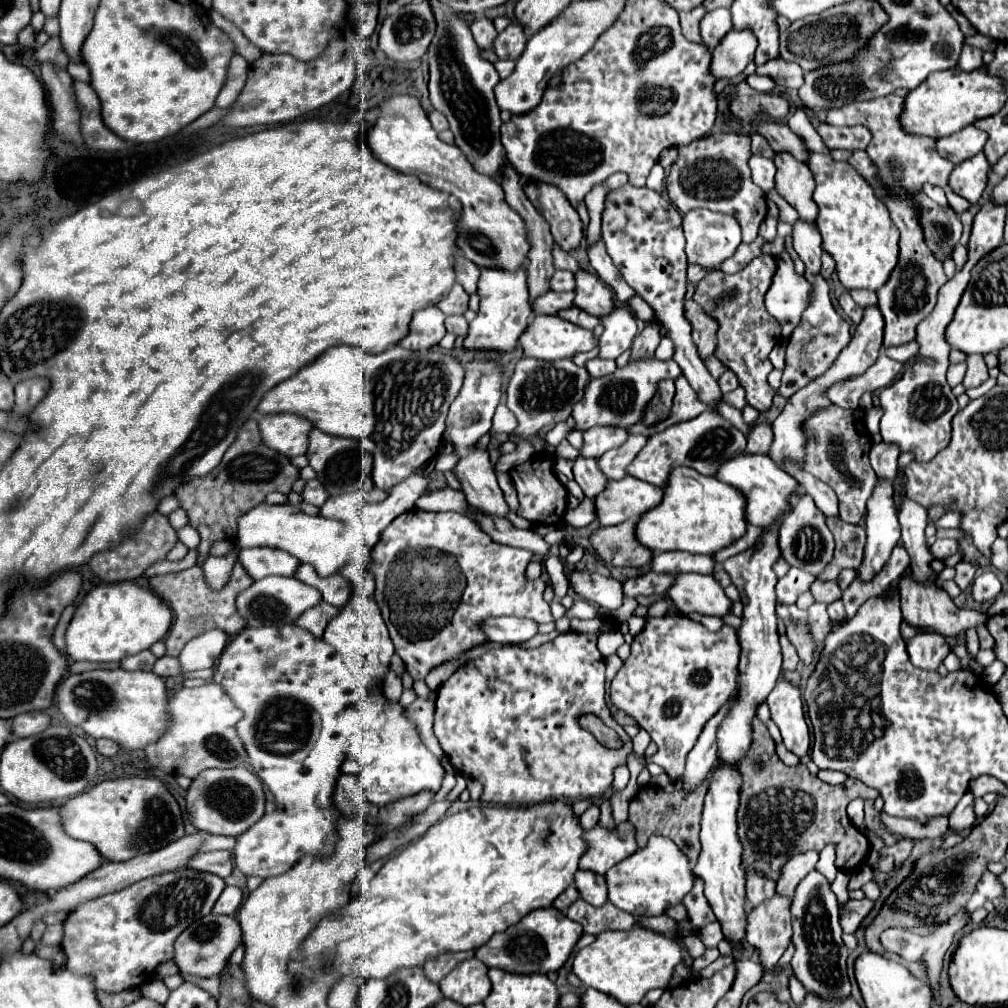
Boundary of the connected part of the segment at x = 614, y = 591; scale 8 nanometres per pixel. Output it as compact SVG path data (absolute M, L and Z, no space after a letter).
M574 569L568 573L568 583L574 593L598 607L618 609L622 605L622 583L612 577L588 569Z

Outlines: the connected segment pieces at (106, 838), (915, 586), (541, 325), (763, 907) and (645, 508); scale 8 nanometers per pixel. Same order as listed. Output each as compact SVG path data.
M122 777L102 781L60 807L64 831L92 843L108 861L128 861L184 837L182 811L162 781L154 777Z
M912 577L900 581L900 601L902 601L902 619L926 633L938 633L942 637L956 637L962 631L976 627L986 621L986 615L980 611L960 611L946 591L936 591L932 583L912 583Z
M536 315L520 335L518 343L526 357L544 361L570 359L596 345L592 331L576 327L558 315Z
M774 893L774 897L754 907L746 921L746 941L760 951L762 965L770 971L790 945L790 899Z
M626 475L620 481L608 481L606 489L594 499L594 503L602 525L620 525L628 519L638 521L662 501L662 495L662 487Z

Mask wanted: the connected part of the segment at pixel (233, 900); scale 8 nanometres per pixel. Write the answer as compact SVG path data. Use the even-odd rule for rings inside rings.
M226 887L220 899L216 901L212 913L214 915L236 915L236 911L240 909L240 903L242 903L242 891L238 887Z

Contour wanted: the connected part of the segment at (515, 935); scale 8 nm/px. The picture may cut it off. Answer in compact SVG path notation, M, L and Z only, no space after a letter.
M544 907L530 911L520 923L504 931L504 935L494 935L492 943L486 943L476 951L476 959L488 967L500 967L512 973L550 973L558 971L566 963L580 935L580 923L568 919L556 907Z

